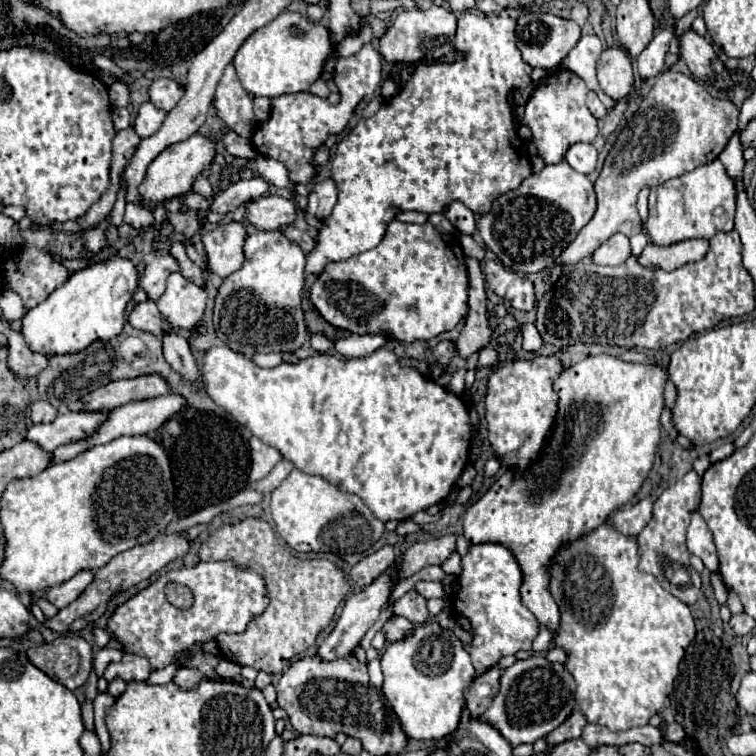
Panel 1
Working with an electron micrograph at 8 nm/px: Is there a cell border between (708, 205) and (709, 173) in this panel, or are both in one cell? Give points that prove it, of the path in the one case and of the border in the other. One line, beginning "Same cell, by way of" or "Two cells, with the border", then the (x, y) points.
Same cell, by way of (718, 188)

